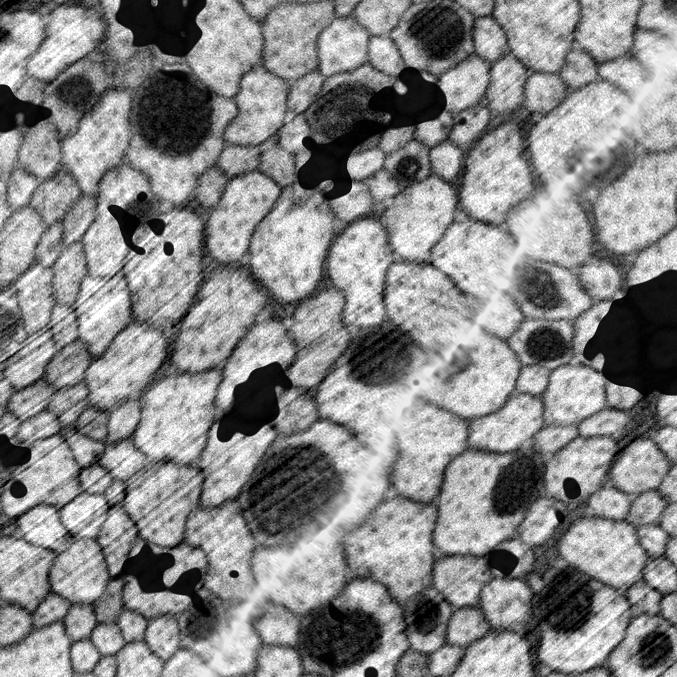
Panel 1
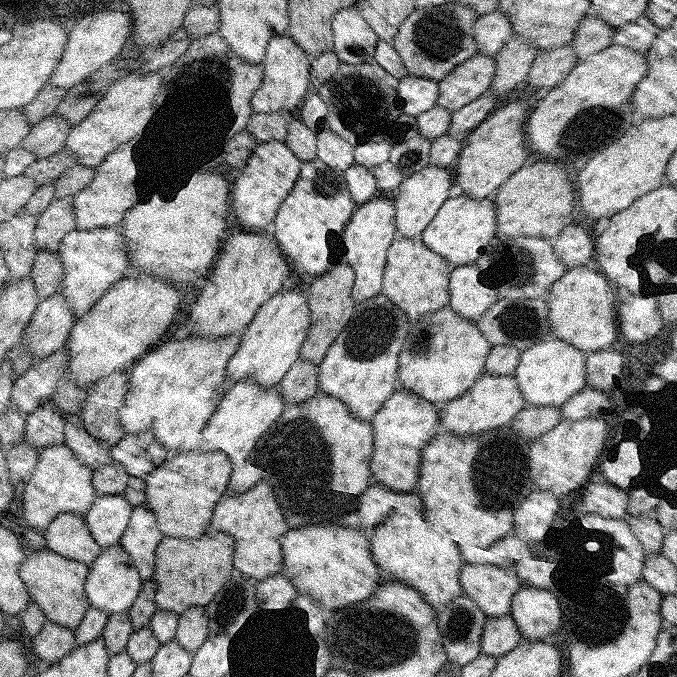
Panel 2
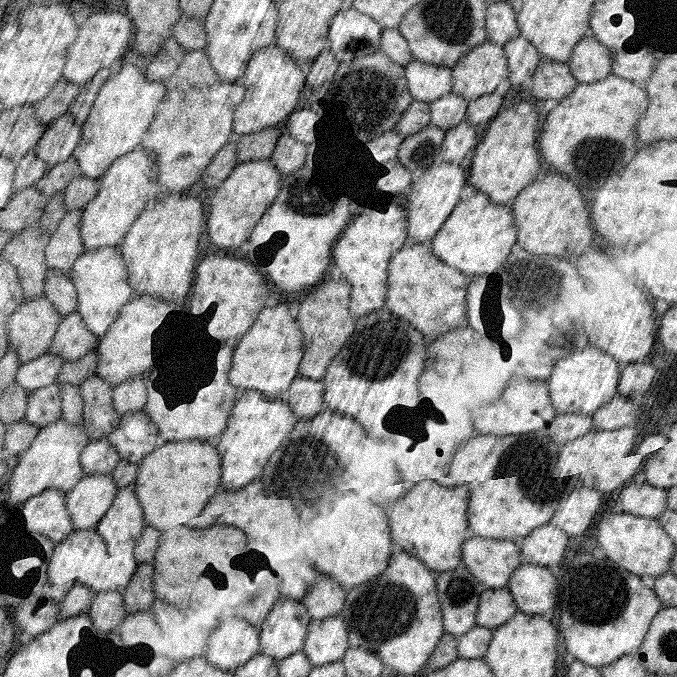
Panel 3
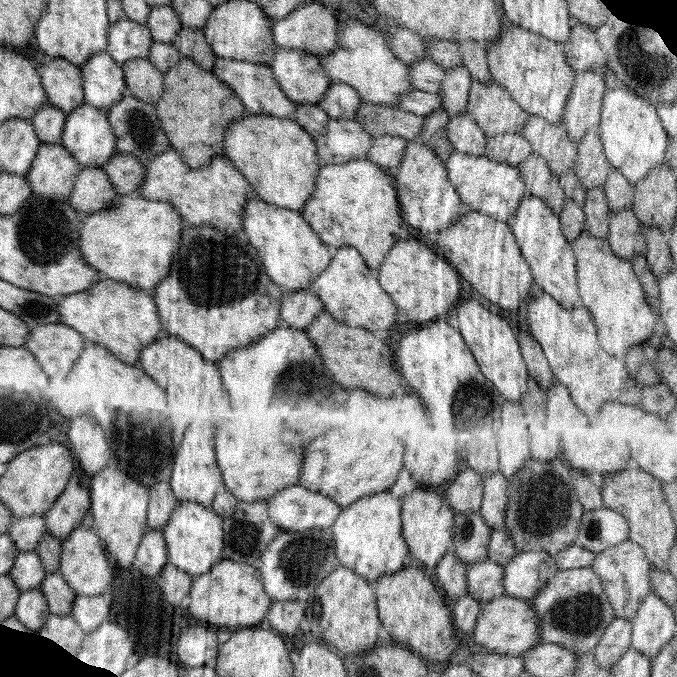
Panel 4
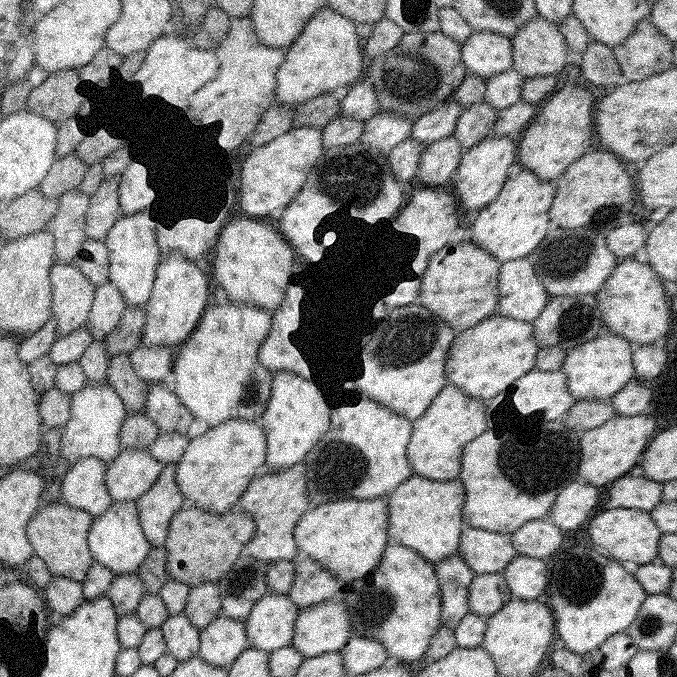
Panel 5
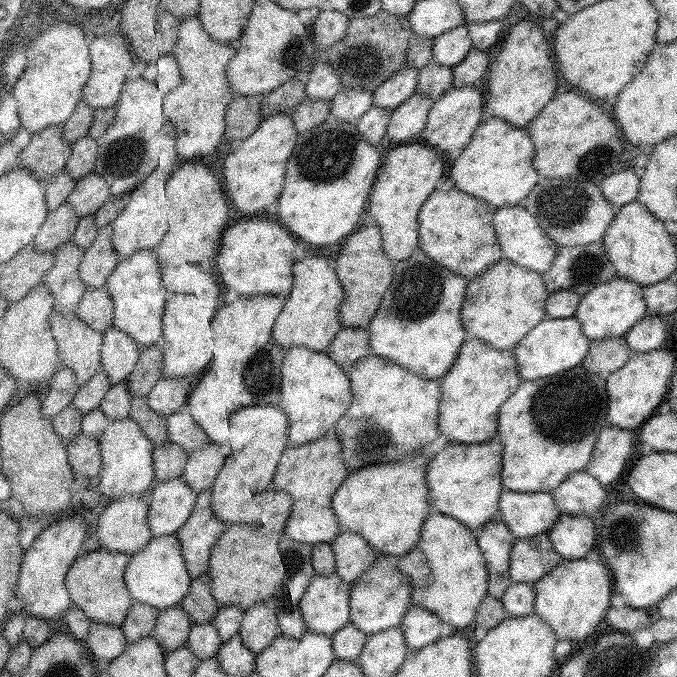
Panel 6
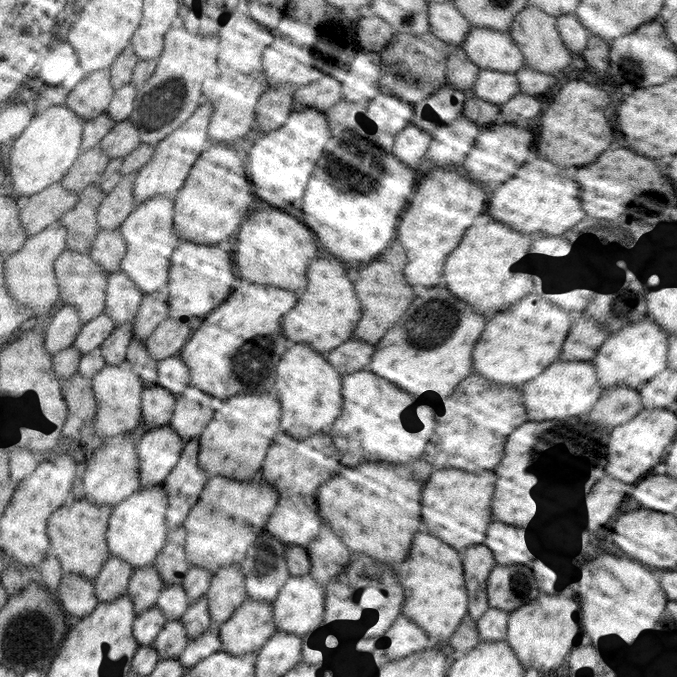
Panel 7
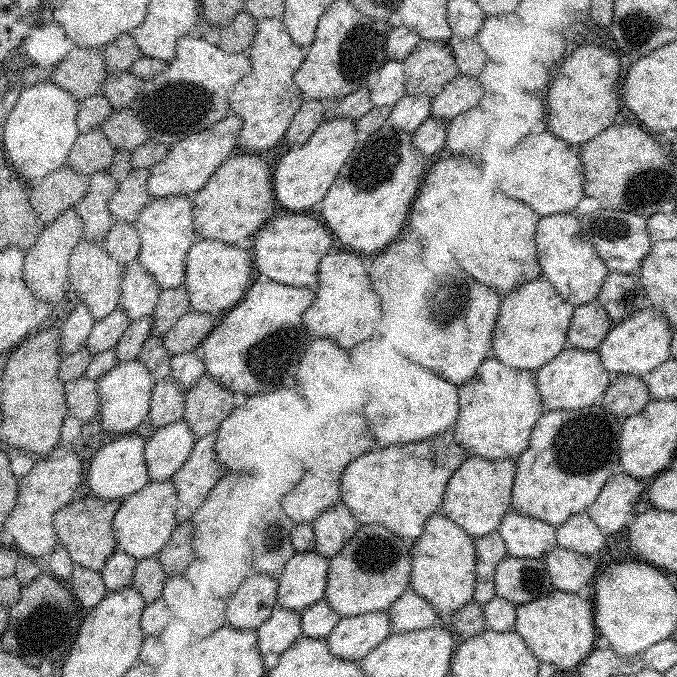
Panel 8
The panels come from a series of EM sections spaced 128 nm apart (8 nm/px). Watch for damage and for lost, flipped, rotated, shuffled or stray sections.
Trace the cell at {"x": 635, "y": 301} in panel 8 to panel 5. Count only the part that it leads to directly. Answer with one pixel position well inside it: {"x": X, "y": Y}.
{"x": 564, "y": 322}

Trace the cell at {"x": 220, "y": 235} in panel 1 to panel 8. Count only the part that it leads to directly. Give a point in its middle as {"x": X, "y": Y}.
{"x": 304, "y": 173}

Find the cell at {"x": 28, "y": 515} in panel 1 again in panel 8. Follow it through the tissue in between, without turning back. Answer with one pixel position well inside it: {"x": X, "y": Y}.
{"x": 116, "y": 472}

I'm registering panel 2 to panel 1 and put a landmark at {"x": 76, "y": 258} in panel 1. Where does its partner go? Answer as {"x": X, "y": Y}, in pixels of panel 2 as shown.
{"x": 53, "y": 218}

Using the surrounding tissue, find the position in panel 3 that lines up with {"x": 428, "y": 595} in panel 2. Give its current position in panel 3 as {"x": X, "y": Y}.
{"x": 422, "y": 570}

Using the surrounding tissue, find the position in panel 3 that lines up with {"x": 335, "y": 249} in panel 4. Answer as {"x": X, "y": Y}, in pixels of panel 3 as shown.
{"x": 245, "y": 383}

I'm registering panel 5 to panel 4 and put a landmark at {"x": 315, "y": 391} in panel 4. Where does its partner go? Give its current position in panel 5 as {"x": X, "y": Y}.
{"x": 388, "y": 340}

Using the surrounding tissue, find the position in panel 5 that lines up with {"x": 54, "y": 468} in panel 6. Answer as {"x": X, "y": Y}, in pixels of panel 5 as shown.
{"x": 31, "y": 407}

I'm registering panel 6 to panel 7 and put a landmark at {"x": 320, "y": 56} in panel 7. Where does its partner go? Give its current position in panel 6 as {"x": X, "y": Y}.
{"x": 292, "y": 54}

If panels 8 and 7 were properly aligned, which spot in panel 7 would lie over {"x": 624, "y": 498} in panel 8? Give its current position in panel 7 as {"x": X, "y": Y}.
{"x": 618, "y": 496}

